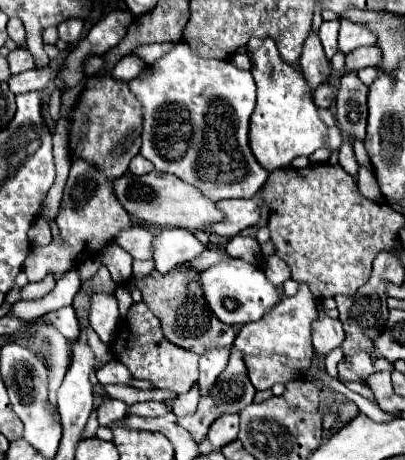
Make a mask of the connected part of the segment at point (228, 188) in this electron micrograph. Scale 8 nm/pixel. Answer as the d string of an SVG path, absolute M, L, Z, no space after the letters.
M179 41L173 51L151 65L151 75L133 79L131 91L143 105L143 145L141 155L149 159L157 171L171 173L185 183L197 187L207 199L253 199L265 185L267 171L257 163L249 149L249 117L255 109L255 83L249 71L237 69L229 61L201 59L185 41Z

